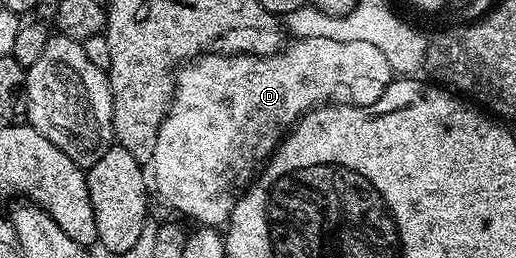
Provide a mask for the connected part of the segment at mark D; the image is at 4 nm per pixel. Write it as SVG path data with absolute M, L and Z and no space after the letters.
M294 39L270 57L252 57L248 53L235 53L233 55L207 53L189 63L183 64L177 70L174 79L174 97L170 101L170 109L166 112L164 123L160 127L160 135L156 135L156 151L148 163L149 168L154 168L154 177L152 173L153 192L155 189L176 212L183 213L184 216L198 221L194 223L197 223L199 226L225 226L232 215L234 204L245 193L246 186L250 184L252 178L259 172L260 166L270 160L270 155L277 149L279 141L293 129L296 122L302 120L303 115L334 98L338 98L341 102L348 105L371 105L376 103L376 99L380 99L380 95L384 95L384 91L390 86L391 80L391 67L379 48L372 47L369 43L340 43L331 39Z

